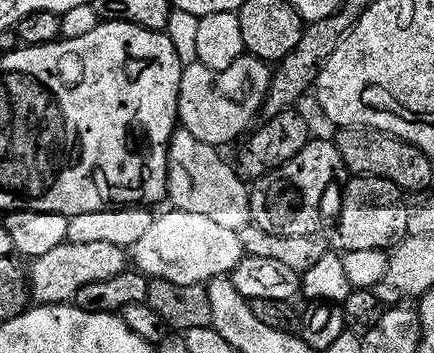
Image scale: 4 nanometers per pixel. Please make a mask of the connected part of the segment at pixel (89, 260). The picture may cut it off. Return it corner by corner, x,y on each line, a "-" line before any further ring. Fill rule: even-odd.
109,242
66,243
57,246
57,250
49,250
49,254
34,257
30,264
29,291
36,305
71,304
81,286
106,282
108,278
117,278
117,274
128,271
129,252
121,246
109,246

